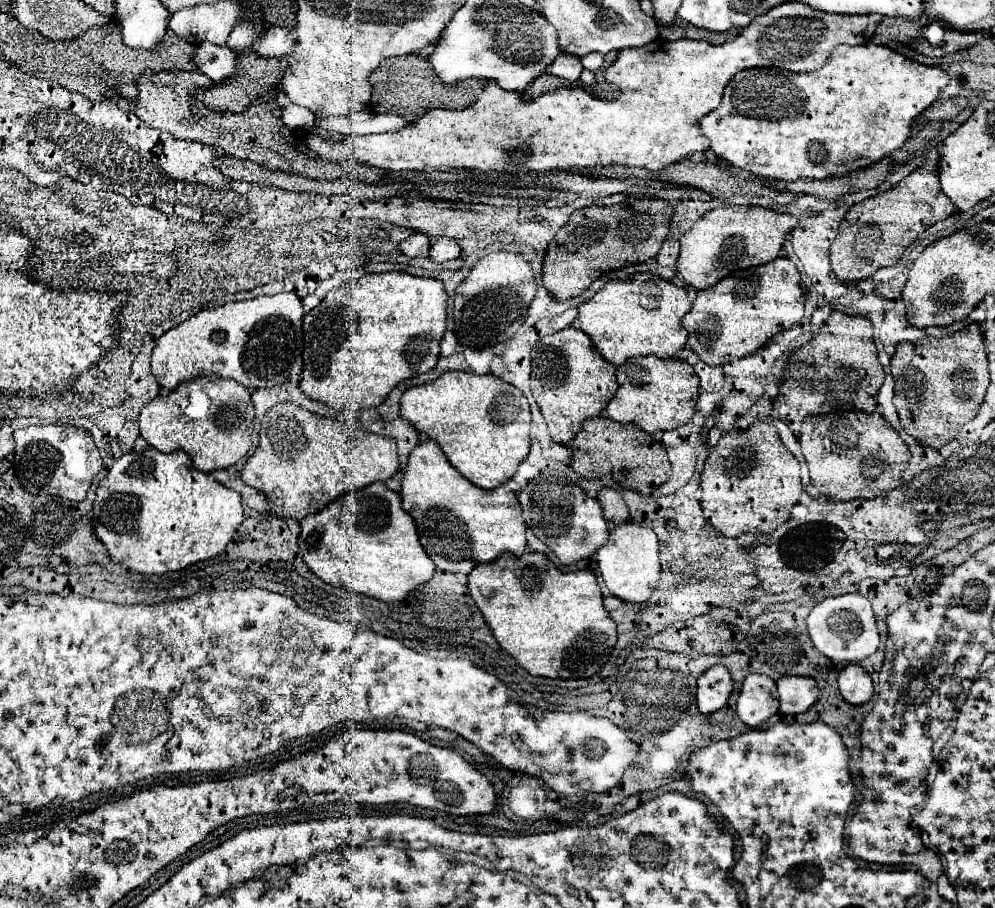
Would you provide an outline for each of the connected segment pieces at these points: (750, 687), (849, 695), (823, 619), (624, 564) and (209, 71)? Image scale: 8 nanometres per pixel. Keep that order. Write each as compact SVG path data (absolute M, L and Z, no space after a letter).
M749 674L737 698L737 714L749 726L757 728L779 712L779 694L775 682L763 674Z
M847 664L839 672L839 692L851 706L861 706L873 696L873 680L859 664Z
M843 594L837 598L825 598L815 604L807 618L807 630L813 646L831 662L861 662L879 648L879 632L873 616L871 602L861 594Z
M625 522L617 526L605 546L601 546L595 554L601 578L611 596L617 596L625 602L647 602L653 590L657 588L661 564L659 564L659 540L651 528L645 528L635 522Z
M204 41L197 46L193 64L197 66L197 70L201 74L219 82L219 80L223 80L225 76L229 76L237 70L235 58L237 56L235 56L233 50L229 50L225 46L221 48L221 46L215 46L215 44Z

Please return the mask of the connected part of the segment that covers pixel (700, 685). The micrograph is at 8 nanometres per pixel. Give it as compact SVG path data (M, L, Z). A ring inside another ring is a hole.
M713 666L697 680L697 708L701 714L713 714L723 708L733 692L733 678L725 666Z

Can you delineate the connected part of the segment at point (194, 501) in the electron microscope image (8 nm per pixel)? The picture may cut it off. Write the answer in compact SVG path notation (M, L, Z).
M147 448L141 454L129 452L121 456L109 468L107 476L103 478L103 482L99 482L97 488L93 522L99 540L105 544L109 556L115 562L139 574L165 574L169 570L183 570L195 562L215 558L219 552L223 552L223 548L243 522L243 506L237 492L213 480L211 474L193 468L191 458L183 450L163 454L155 448Z

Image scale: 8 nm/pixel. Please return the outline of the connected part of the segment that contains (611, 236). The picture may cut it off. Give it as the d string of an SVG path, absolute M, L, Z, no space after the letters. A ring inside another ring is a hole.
M629 196L623 204L617 206L589 206L587 210L579 210L555 234L555 238L547 248L543 260L543 286L551 292L555 300L565 302L569 298L583 294L591 286L591 282L597 280L603 272L619 270L653 258L659 252L663 238L667 236L667 228L669 228L667 220L671 220L671 216L673 216L673 206L667 200L649 200L649 198L633 198L633 196Z

